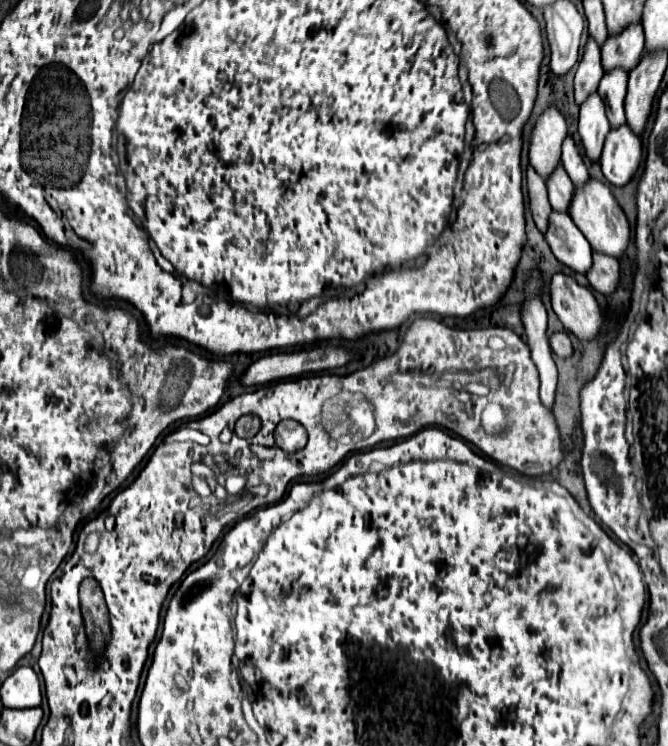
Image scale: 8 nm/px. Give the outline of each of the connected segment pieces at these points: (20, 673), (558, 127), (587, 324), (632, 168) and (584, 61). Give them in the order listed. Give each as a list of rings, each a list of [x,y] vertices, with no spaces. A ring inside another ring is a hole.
[[[19,666],[1,686],[1,702],[5,708],[35,708],[41,706],[39,678],[29,666]]]
[[[551,106],[537,120],[529,146],[529,162],[543,180],[547,180],[559,166],[561,144],[565,136],[567,136],[565,118],[555,106]]]
[[[555,274],[551,280],[551,302],[567,332],[579,340],[595,340],[603,326],[603,314],[595,296],[571,276]]]
[[[627,124],[609,132],[601,154],[601,170],[613,186],[625,186],[639,170],[641,140]]]
[[[589,38],[585,54],[577,66],[575,74],[575,102],[581,106],[589,94],[593,94],[599,86],[599,80],[603,78],[603,66],[601,66],[601,52],[593,38]]]

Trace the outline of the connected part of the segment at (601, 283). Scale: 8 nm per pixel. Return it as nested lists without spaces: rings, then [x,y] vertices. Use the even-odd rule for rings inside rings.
[[[593,252],[593,266],[587,274],[589,284],[603,296],[611,296],[619,284],[619,262],[611,256],[603,256]]]

